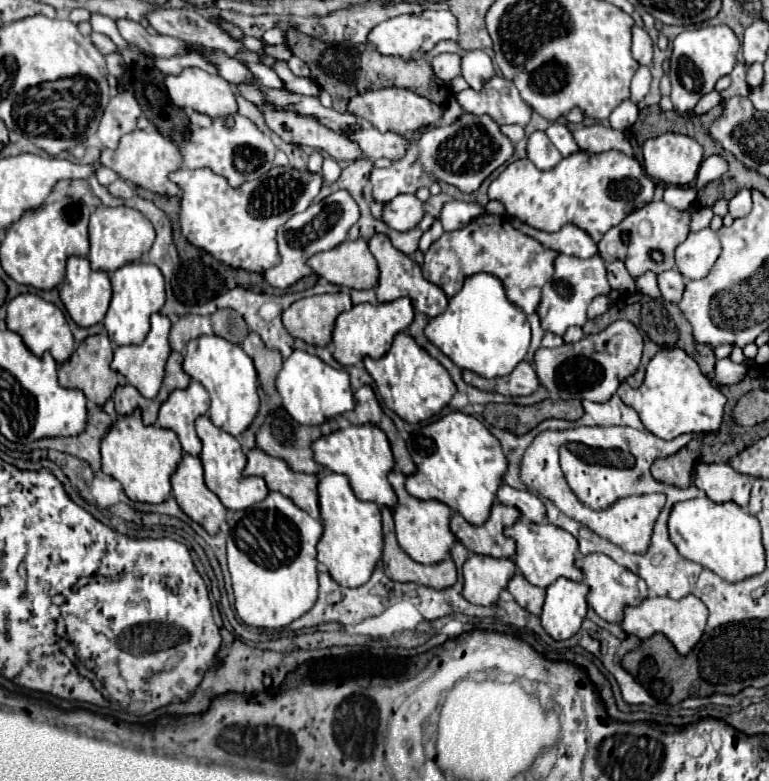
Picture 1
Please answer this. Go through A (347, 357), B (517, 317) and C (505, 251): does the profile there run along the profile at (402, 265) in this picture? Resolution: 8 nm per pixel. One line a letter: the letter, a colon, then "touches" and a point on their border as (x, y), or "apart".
A: touches (399, 298)
B: touches (441, 312)
C: touches (433, 282)

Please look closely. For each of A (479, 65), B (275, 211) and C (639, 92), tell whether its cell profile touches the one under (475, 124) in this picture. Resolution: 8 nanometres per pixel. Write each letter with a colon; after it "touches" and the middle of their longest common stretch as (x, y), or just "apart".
A: apart
B: apart
C: apart

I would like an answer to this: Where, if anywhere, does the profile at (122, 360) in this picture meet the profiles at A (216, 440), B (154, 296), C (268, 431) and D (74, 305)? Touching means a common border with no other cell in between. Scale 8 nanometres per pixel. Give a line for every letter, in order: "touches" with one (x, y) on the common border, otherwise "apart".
A: apart
B: touches (144, 337)
C: apart
D: apart

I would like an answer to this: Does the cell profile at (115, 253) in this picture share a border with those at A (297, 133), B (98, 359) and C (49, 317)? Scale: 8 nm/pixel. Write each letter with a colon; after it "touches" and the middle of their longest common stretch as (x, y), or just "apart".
A: apart
B: apart
C: apart

